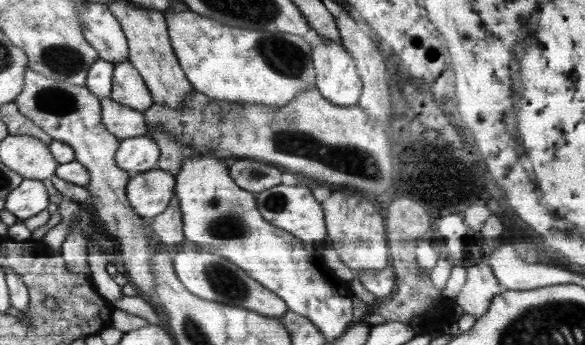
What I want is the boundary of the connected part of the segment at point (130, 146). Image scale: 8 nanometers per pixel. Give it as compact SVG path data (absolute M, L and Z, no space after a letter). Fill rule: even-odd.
M144 135L121 141L115 164L135 177L157 169L159 159L160 148L151 137Z

